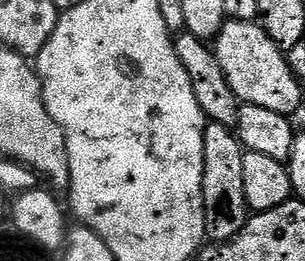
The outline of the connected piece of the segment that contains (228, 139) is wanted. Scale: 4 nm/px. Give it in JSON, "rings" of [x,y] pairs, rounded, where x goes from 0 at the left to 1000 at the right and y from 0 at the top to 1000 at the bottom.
{"rings":[[[682,467],[669,490],[669,640],[662,644],[662,797],[669,889],[698,931],[761,923],[813,854],[820,808],[807,782],[807,720],[793,720],[793,613],[807,579],[751,487]]]}

